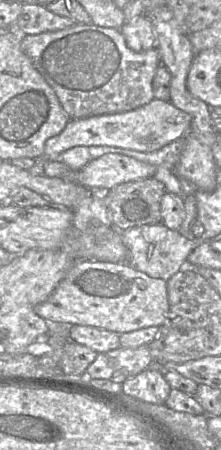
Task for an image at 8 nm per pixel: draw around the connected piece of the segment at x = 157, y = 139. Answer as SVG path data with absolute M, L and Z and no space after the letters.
M156 98L130 111L69 119L59 134L47 139L42 158L35 159L35 164L28 171L32 175L43 175L43 160L57 159L63 151L75 146L113 146L154 152L173 141L184 139L190 131L191 122L188 113L176 108L170 101Z

